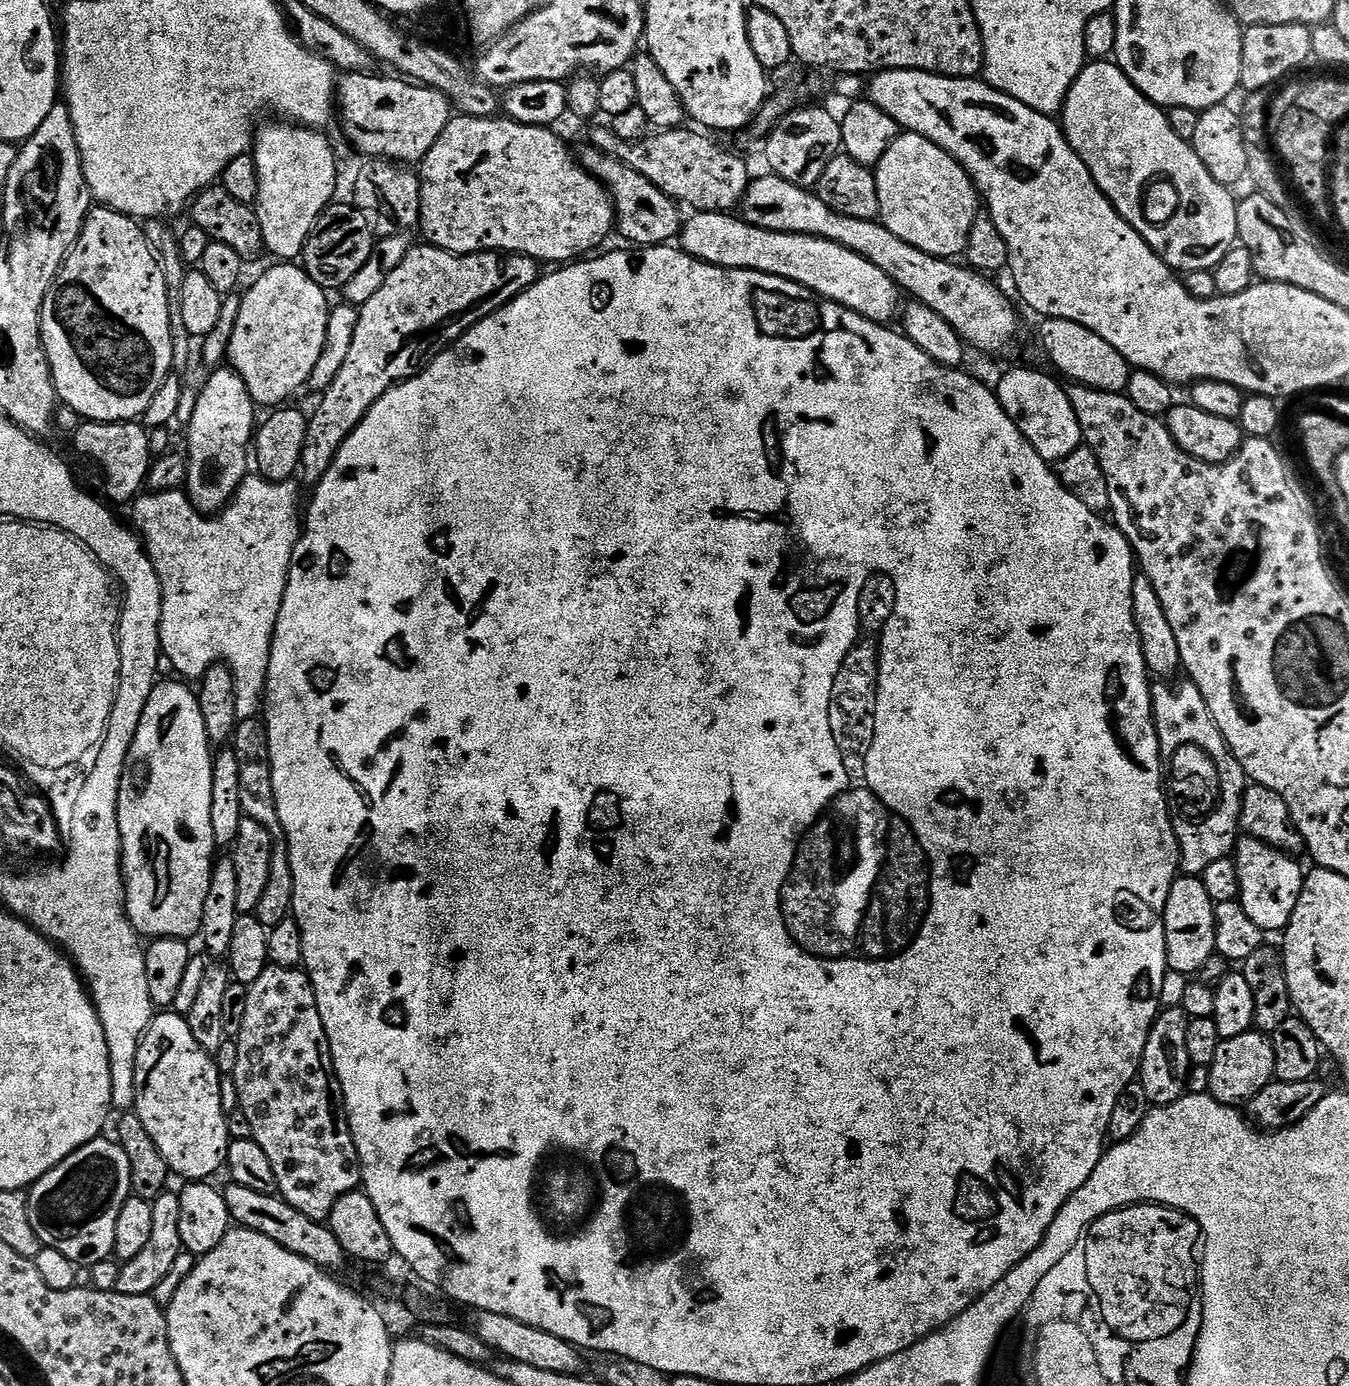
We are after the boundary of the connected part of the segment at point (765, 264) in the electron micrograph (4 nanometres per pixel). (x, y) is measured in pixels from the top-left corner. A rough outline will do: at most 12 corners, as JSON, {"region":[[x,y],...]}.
{"region":[[696,212],[678,244],[719,268],[765,272],[876,324],[900,287],[826,238]]}

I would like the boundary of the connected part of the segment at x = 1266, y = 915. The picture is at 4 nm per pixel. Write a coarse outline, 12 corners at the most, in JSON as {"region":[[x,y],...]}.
{"region":[[1237,843],[1239,901],[1264,933],[1283,933],[1306,875],[1295,855]]}

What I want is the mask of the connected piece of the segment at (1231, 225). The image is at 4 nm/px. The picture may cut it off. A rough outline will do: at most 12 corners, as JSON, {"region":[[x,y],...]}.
{"region":[[1115,62],[1062,127],[1116,213],[1180,274],[1237,247],[1237,197]]}

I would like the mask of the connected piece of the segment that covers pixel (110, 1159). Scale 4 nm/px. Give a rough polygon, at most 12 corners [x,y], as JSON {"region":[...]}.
{"region":[[115,1139],[91,1140],[28,1192],[41,1245],[113,1255],[133,1195]]}

